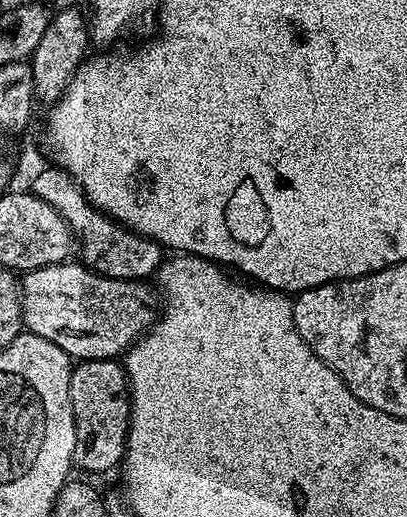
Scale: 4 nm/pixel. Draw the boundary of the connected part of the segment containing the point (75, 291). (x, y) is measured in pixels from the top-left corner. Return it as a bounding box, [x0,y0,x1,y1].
[19,262,157,362]

